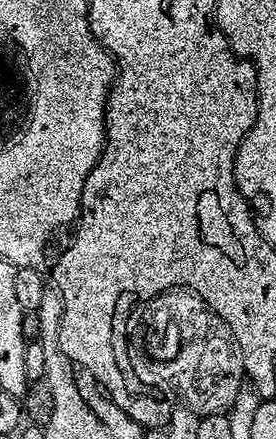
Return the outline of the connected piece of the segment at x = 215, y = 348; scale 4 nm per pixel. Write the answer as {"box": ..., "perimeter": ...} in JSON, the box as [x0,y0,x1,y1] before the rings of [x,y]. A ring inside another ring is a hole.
{"box":[129,312,244,416],"perimeter":[[[198,312],[192,320],[194,324],[184,324],[184,316],[176,316],[168,328],[154,324],[154,340],[129,336],[131,368],[162,398],[171,398],[179,407],[199,416],[221,414],[231,409],[244,390],[242,359],[223,319],[215,313]]]}

